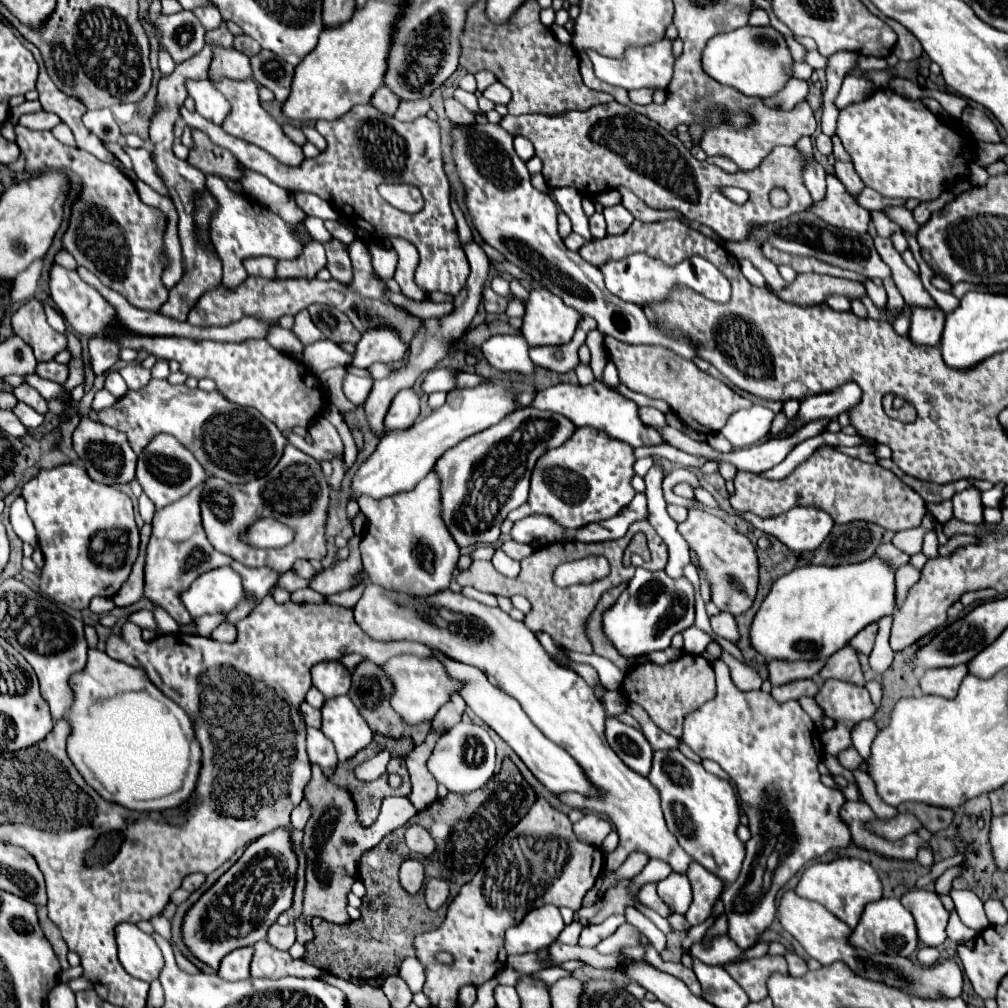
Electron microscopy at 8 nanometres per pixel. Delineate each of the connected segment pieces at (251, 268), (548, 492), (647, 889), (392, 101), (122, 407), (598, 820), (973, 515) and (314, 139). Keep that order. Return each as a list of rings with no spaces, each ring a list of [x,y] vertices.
[[[267,256],[247,258],[243,262],[248,275],[269,279],[276,278],[276,263],[276,259]]]
[[[576,428],[574,436],[566,444],[562,444],[560,448],[548,450],[536,462],[536,468],[530,480],[530,496],[520,508],[512,510],[508,518],[516,522],[532,514],[544,514],[544,516],[550,516],[562,528],[582,528],[586,524],[606,520],[616,512],[620,512],[624,506],[628,506],[636,494],[630,484],[634,478],[634,468],[632,468],[634,462],[636,462],[634,448],[630,444],[624,444],[622,440],[612,440],[606,432],[600,432],[598,428]]]
[[[648,882],[648,884],[644,884],[644,886],[640,888],[638,900],[640,900],[644,906],[652,908],[654,912],[658,912],[662,918],[668,918],[668,916],[672,914],[672,910],[670,910],[670,908],[660,900],[660,896],[656,894],[656,884],[654,884],[654,882]]]
[[[382,86],[374,96],[372,96],[372,104],[376,104],[376,108],[380,108],[380,112],[384,114],[394,114],[398,104],[400,104],[400,98],[394,96],[394,92],[388,88],[388,86]]]
[[[156,378],[140,390],[128,390],[114,406],[100,410],[98,420],[124,432],[136,454],[140,454],[144,444],[148,444],[156,434],[172,434],[196,456],[208,476],[236,484],[266,476],[278,464],[282,450],[288,444],[286,436],[254,408],[232,404],[216,390],[190,390],[186,384],[174,386],[168,380]]]
[[[586,814],[580,822],[574,824],[576,838],[592,846],[600,846],[602,840],[610,834],[610,830],[612,830],[610,822],[598,814]]]
[[[970,488],[964,492],[958,492],[952,498],[954,504],[954,518],[968,522],[968,524],[982,524],[982,502],[980,492]]]
[[[302,126],[302,132],[304,132],[304,136],[306,136],[312,144],[318,146],[318,150],[324,150],[324,148],[326,148],[326,140],[316,132],[316,128],[312,128],[312,126]]]

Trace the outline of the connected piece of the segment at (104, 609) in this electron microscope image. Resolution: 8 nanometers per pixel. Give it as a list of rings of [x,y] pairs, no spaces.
[[[96,596],[96,598],[92,598],[92,602],[90,602],[90,610],[92,610],[94,614],[108,614],[112,608],[114,608],[114,602],[112,602],[110,598],[100,598],[100,596]]]

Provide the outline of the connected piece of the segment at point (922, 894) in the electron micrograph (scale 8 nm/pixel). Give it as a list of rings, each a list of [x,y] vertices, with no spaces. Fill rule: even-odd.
[[[912,890],[900,898],[902,906],[912,912],[918,928],[918,938],[926,946],[940,946],[946,940],[948,912],[936,892]]]

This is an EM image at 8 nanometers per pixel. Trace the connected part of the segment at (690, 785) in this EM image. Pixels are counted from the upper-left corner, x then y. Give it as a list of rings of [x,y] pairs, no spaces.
[[[680,750],[654,752],[648,780],[660,790],[666,826],[676,836],[678,844],[706,870],[716,874],[726,884],[732,884],[740,874],[742,860],[746,856],[744,842],[736,836],[736,828],[740,824],[740,804],[732,784],[708,774]]]

